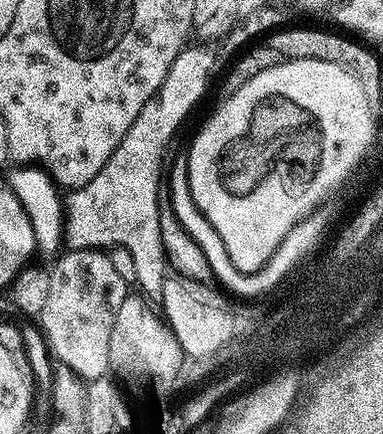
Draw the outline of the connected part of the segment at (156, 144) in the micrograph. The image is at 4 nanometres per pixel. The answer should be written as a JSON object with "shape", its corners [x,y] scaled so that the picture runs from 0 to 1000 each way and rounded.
{"shape":[[[486,106],[473,122],[446,143],[436,161],[436,180],[426,180],[426,198],[392,230],[379,237],[373,253],[363,253],[363,272],[342,281],[342,300],[321,309],[321,327],[300,336],[300,355],[279,364],[279,382],[227,419],[227,429],[188,435],[167,454],[167,560],[183,574],[248,571],[256,576],[292,576],[300,571],[329,571],[342,576],[342,590],[352,594],[352,622],[358,624],[355,652],[368,654],[366,671],[381,684],[418,684],[426,668],[426,650],[444,613],[433,599],[426,551],[415,525],[415,424],[426,408],[426,389],[433,385],[428,355],[454,329],[452,311],[462,293],[493,267],[493,256],[522,235],[546,203],[546,182],[556,175],[556,154],[567,138],[556,131],[554,108],[514,106],[501,111]]]}

